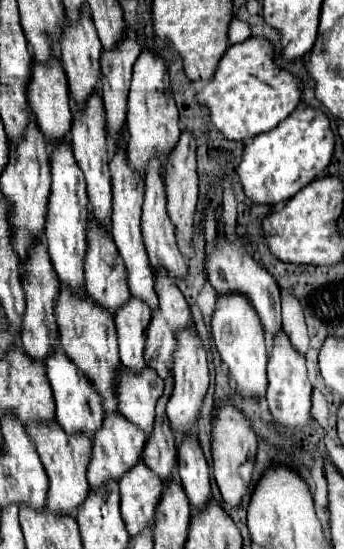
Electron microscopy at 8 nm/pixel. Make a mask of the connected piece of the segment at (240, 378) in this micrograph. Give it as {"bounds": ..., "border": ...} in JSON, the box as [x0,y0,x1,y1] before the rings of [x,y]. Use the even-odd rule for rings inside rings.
{"bounds":[212,296,268,396],"border":[[[216,296],[216,308],[212,316],[212,338],[222,360],[228,364],[232,378],[238,384],[240,396],[264,396],[268,388],[268,350],[262,332],[262,322],[258,320],[258,314],[250,308],[250,300],[246,300],[244,296]]]}

